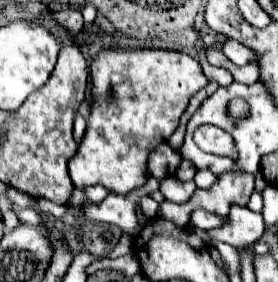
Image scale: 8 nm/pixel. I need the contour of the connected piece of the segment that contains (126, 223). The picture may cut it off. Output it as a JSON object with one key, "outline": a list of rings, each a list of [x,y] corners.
{"outline":[[[149,177],[143,189],[135,191],[133,195],[109,195],[103,203],[91,203],[81,207],[83,219],[89,221],[103,221],[109,225],[117,225],[125,235],[137,237],[137,217],[135,217],[135,205],[141,201],[143,195],[149,195],[159,190],[161,179]]]}

